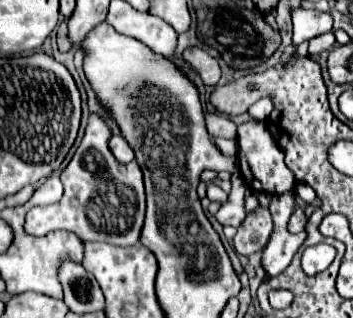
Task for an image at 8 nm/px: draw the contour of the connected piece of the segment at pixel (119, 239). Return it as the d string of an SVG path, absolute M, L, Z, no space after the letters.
M89 114L89 124L85 136L61 172L61 182L65 188L63 198L57 204L33 208L25 218L25 232L31 236L45 236L51 230L75 232L83 242L107 242L113 246L133 246L139 242L139 234L145 218L145 188L143 172L137 162L121 164L109 150L111 128L107 122Z

